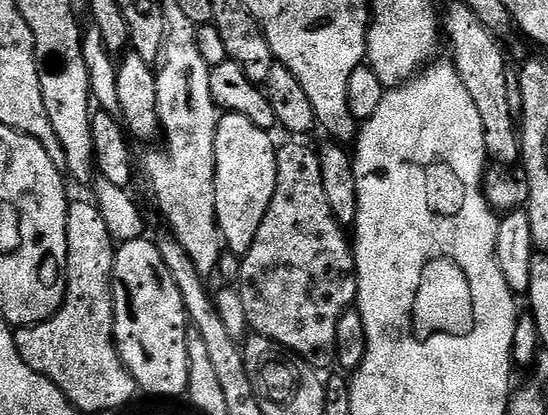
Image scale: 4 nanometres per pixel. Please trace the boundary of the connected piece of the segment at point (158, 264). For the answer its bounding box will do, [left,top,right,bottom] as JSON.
[112,238,189,396]

